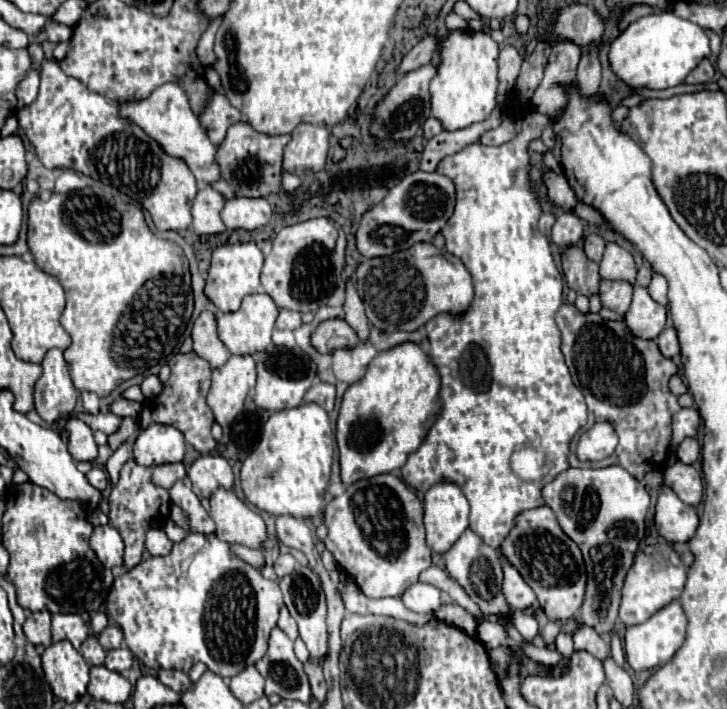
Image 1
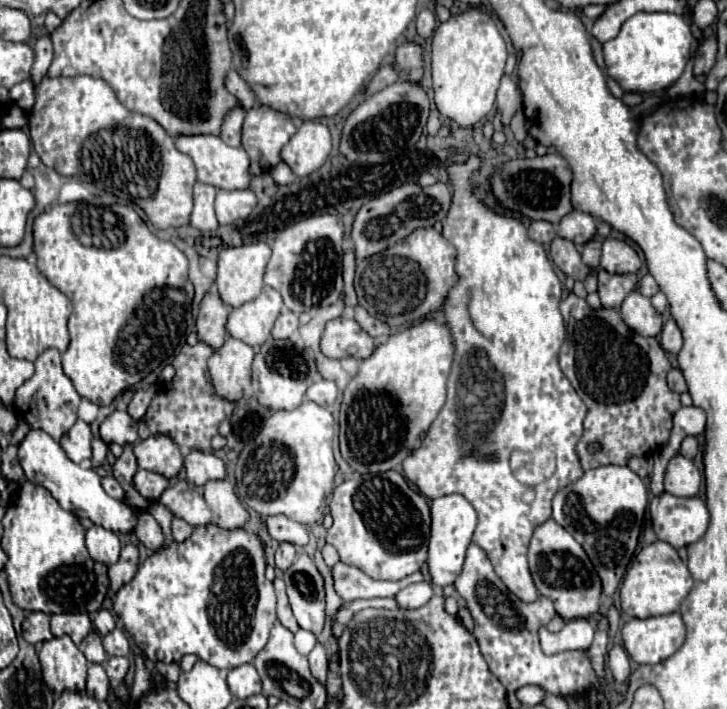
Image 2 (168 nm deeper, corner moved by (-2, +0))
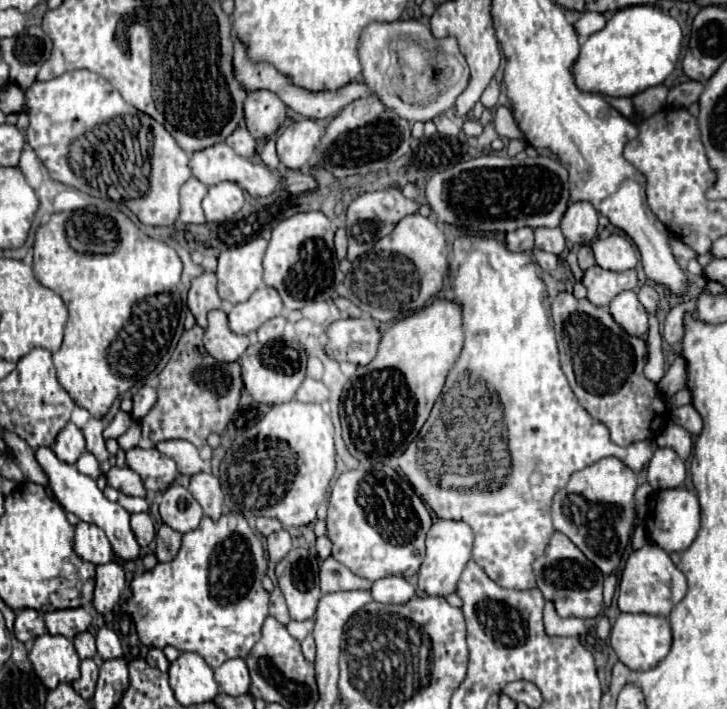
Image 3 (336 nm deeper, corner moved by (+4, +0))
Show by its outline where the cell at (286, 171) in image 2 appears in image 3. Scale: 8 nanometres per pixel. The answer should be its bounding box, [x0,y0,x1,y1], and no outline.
[261,138,279,170]

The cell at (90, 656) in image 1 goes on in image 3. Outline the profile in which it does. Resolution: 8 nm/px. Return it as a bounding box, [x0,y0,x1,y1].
[75,632,97,660]

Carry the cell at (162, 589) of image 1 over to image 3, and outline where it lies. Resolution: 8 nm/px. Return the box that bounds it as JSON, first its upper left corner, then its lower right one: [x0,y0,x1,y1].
[121,512,269,668]

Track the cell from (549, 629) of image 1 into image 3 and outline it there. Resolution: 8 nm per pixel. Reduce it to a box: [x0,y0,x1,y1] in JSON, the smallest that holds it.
[545,604,585,636]

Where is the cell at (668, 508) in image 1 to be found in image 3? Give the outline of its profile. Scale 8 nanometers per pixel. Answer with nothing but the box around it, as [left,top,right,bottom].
[645,488,701,552]

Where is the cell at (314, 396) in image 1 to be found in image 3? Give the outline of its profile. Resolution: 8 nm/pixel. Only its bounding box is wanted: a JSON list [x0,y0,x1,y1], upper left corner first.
[295,378,329,402]

